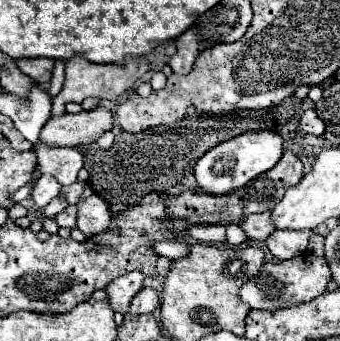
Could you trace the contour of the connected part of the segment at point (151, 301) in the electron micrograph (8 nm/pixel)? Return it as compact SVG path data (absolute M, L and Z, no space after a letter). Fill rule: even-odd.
M144 287L138 291L138 295L130 301L130 313L138 315L138 313L152 313L160 303L158 293L152 287Z

